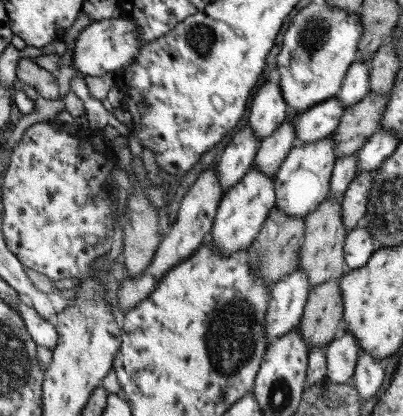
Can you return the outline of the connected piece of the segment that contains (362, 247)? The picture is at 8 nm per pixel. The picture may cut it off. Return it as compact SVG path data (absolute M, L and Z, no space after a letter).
M357 225L346 233L343 242L343 259L345 265L352 270L365 265L365 262L373 252L376 237L364 226Z

